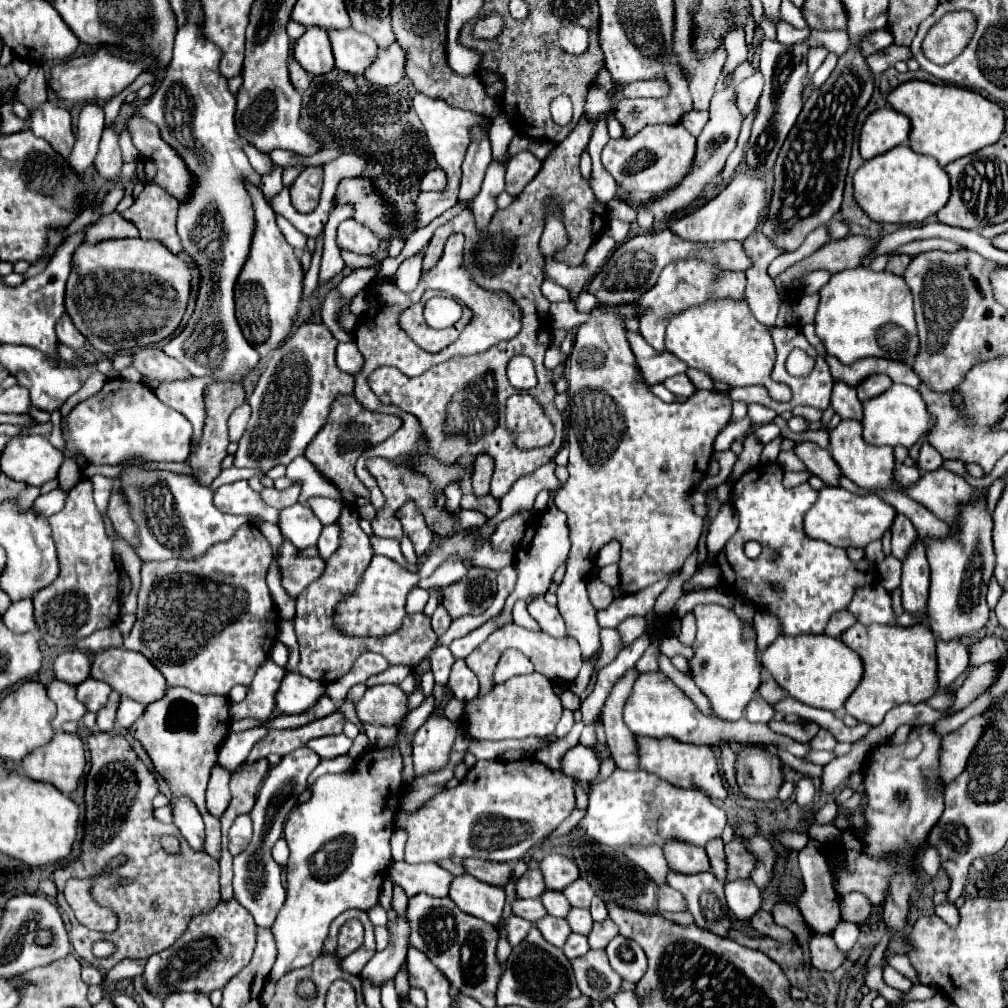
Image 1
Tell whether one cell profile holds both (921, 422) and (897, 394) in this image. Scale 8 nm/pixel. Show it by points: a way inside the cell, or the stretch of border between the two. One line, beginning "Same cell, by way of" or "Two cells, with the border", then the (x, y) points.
Same cell, by way of (906, 419)

